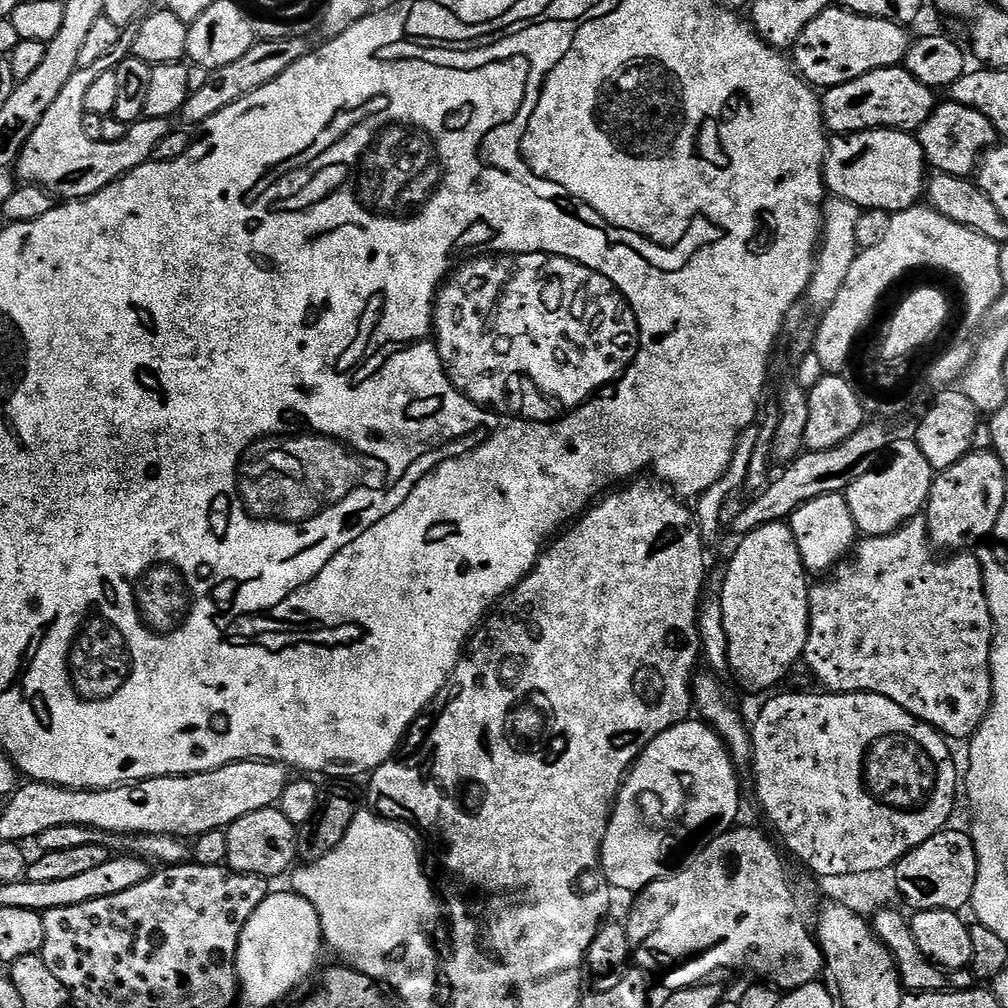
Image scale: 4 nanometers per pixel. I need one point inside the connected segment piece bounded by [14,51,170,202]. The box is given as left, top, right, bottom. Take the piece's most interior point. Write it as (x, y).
(59, 158)

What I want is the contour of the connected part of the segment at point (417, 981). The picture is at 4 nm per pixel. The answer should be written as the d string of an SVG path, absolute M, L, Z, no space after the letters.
M371 810L357 811L354 822L350 822L350 830L346 830L346 838L342 838L326 858L318 858L313 864L301 863L291 873L290 888L318 910L325 945L345 956L351 967L366 972L381 986L392 987L404 1004L432 1004L436 1000L438 964L428 957L432 952L432 940L427 936L428 928L424 924L435 918L438 896L433 881L432 884L428 881L420 865L411 834L402 827Z

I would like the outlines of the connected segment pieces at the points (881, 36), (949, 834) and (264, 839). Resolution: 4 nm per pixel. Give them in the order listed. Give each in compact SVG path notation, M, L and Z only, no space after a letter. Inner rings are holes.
M829 6L806 26L806 30L802 30L790 49L790 60L795 71L807 83L817 89L827 90L879 68L897 67L908 54L908 31L905 25L894 20L863 16L857 12L847 12L844 8Z
M945 830L934 834L934 838L907 852L896 864L898 890L903 903L908 903L912 910L960 912L971 905L974 882L978 874L976 847L967 831L952 831Z
M279 807L263 808L254 810L254 814L245 814L226 831L230 842L227 867L234 872L241 872L247 876L273 878L272 876L282 875L284 871L287 873L297 863L298 828L290 822L290 818L286 818L286 814L280 812Z

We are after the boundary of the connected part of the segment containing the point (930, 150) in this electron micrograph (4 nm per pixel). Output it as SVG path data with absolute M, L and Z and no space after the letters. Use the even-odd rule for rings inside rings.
M940 102L918 129L918 139L925 161L931 167L933 164L936 172L971 177L978 167L981 155L997 143L998 133L986 114L978 114L978 110L970 106Z

